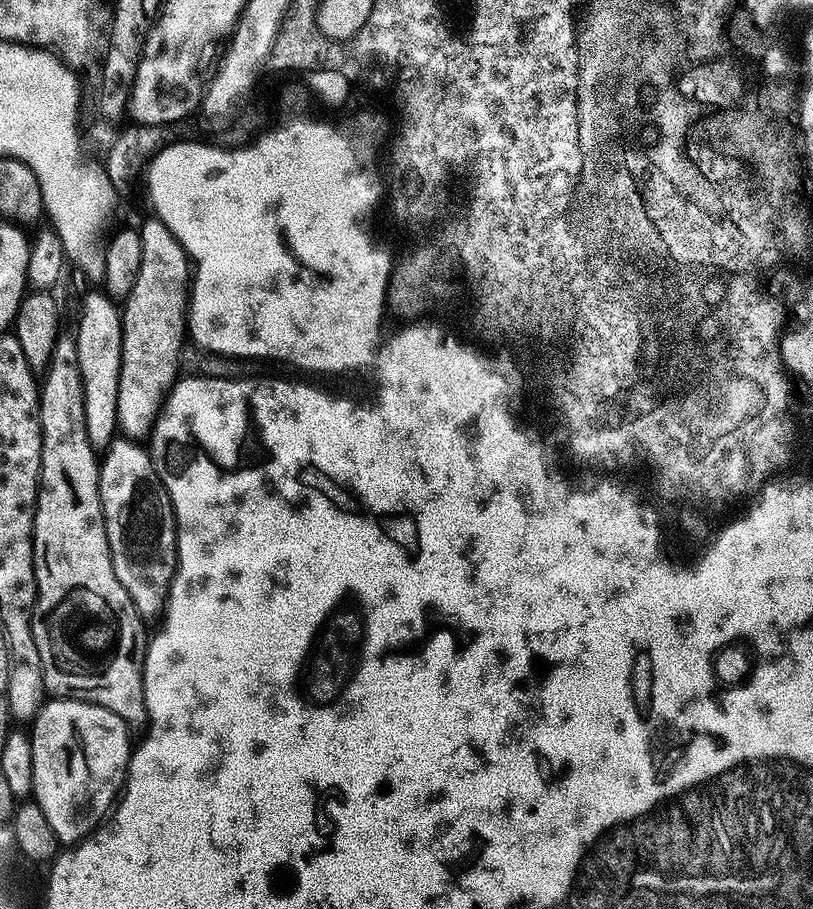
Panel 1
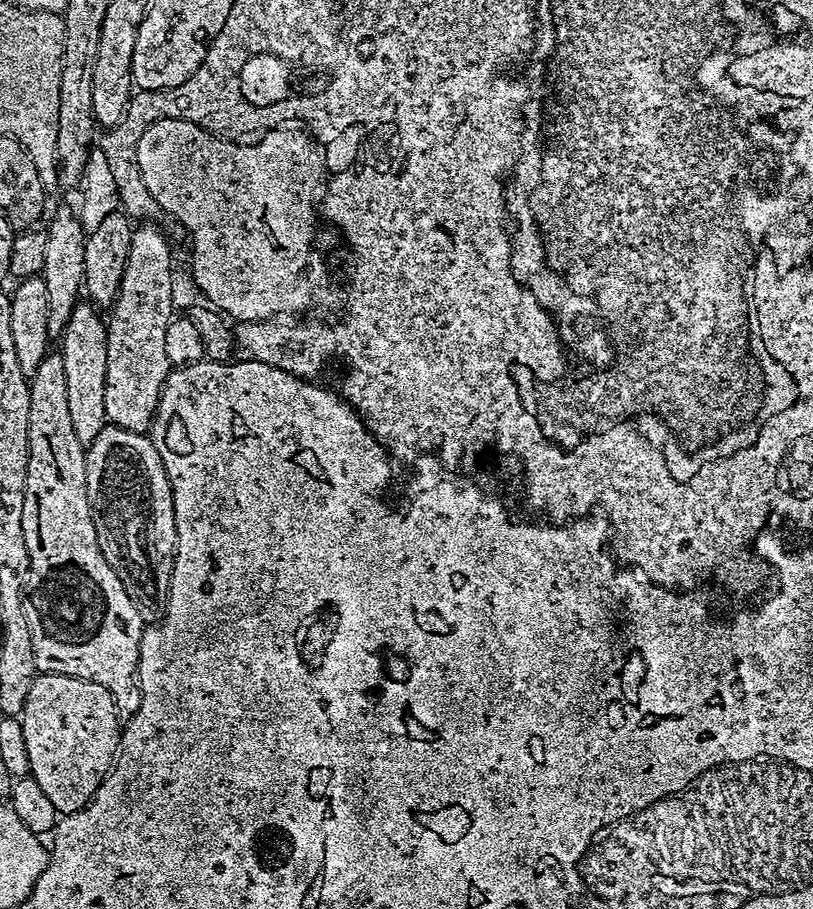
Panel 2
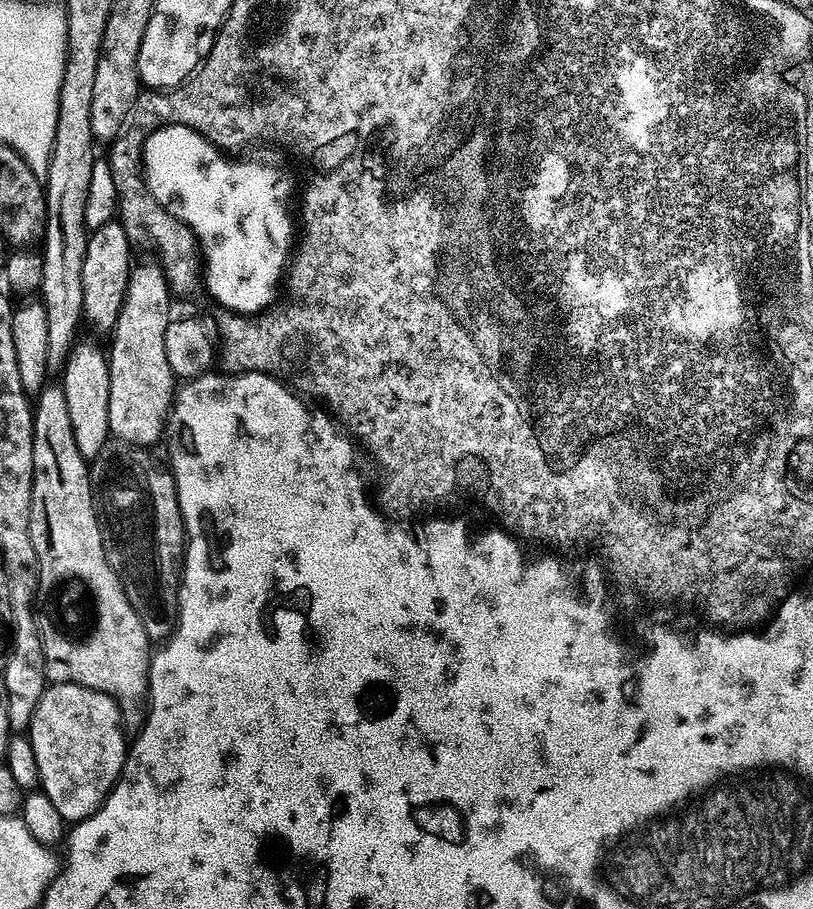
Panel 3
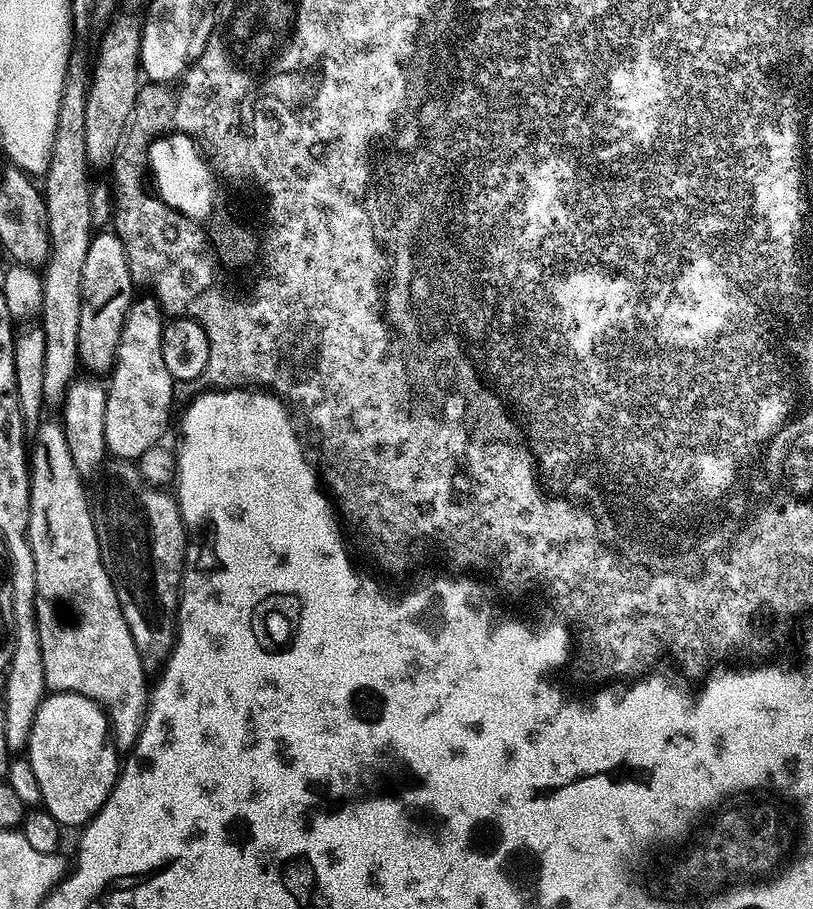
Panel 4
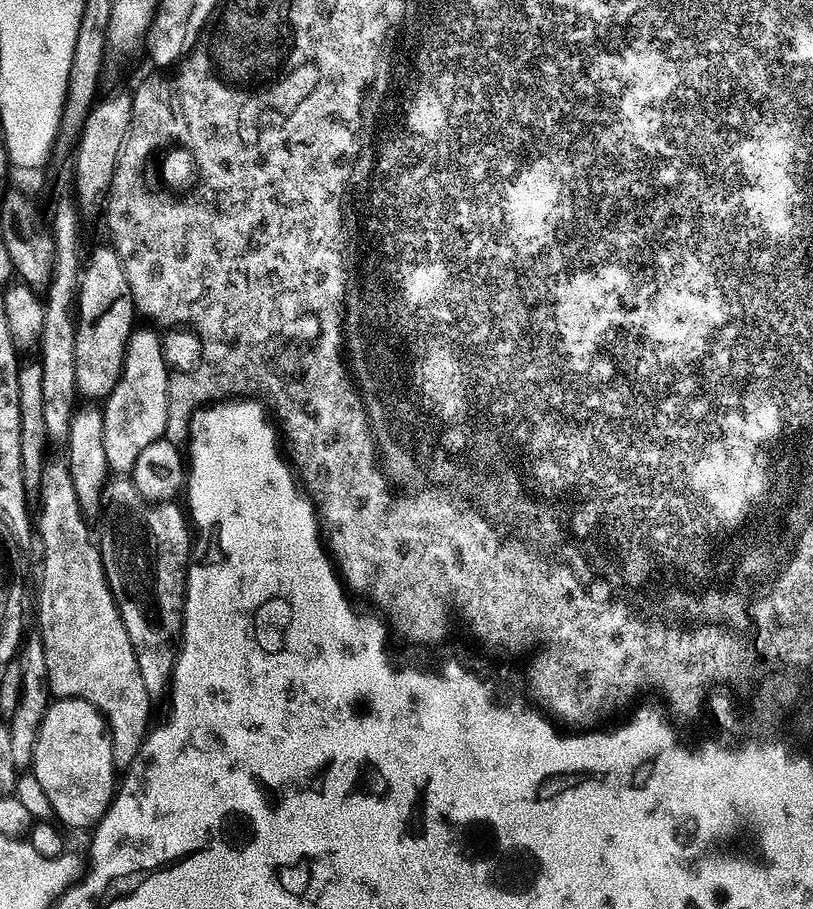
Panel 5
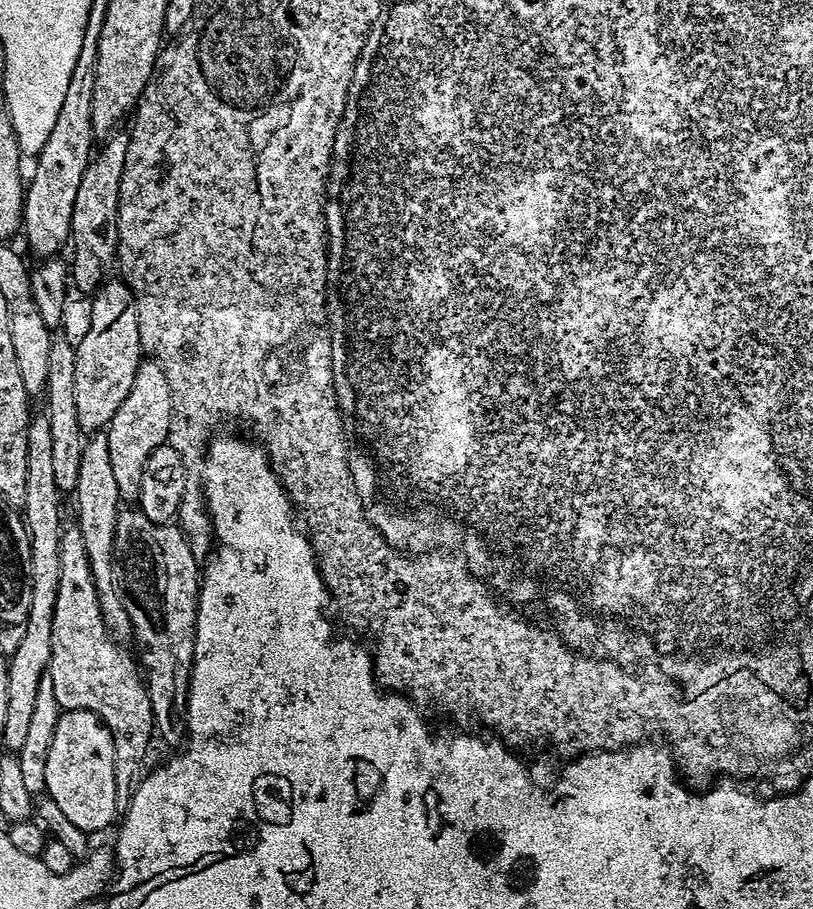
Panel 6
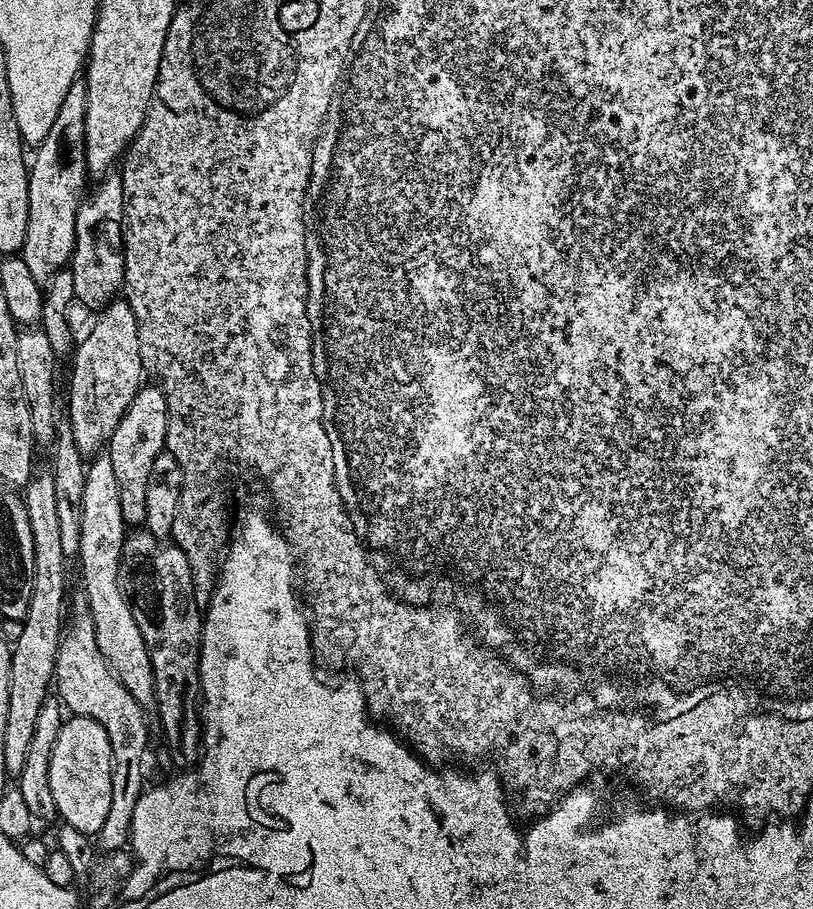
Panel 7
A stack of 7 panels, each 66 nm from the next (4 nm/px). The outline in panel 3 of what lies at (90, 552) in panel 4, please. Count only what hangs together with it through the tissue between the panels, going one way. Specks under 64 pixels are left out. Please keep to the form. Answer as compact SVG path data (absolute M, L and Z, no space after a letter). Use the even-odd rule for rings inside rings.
M45 386L34 400L32 418L32 509L30 510L30 538L36 551L36 571L38 573L38 627L42 654L44 655L44 674L54 684L77 684L98 690L116 701L121 713L132 712L148 694L148 666L150 663L150 641L142 630L140 619L130 606L110 562L106 562L106 550L102 546L100 523L96 521L96 505L94 503L94 480L88 477L89 463L84 456L78 454L78 444L74 442L73 431L70 430L70 410L66 410L66 394L63 387Z

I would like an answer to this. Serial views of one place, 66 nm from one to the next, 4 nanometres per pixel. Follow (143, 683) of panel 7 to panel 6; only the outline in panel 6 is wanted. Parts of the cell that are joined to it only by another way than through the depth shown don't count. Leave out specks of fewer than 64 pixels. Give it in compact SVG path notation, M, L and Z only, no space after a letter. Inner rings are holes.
M92 434L83 441L84 449L80 454L78 466L78 482L74 499L80 507L80 521L78 527L86 554L92 571L92 581L96 587L96 593L100 599L100 609L104 625L113 637L131 637L132 627L130 618L126 618L126 608L122 606L122 598L116 589L116 583L112 580L112 547L114 546L114 534L116 533L116 514L122 501L118 490L118 484L114 482L113 467L110 466L110 455L107 449L107 435Z

